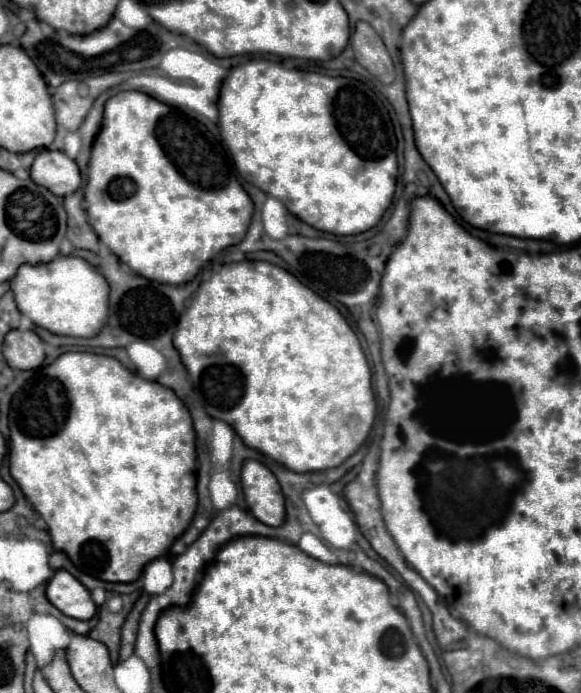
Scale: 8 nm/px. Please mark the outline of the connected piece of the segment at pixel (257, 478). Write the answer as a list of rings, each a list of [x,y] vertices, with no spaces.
[[[246,461],[242,467],[242,489],[250,513],[270,525],[278,527],[284,521],[284,497],[272,471],[260,461]]]

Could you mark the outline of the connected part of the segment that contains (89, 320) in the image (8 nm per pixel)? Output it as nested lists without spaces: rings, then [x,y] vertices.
[[[56,257],[44,265],[22,265],[12,279],[14,299],[20,313],[30,317],[34,325],[56,335],[94,337],[108,317],[108,283],[80,257]]]

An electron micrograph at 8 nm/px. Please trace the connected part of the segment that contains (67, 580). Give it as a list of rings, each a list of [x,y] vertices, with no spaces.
[[[56,571],[46,585],[48,601],[64,615],[80,621],[88,621],[96,613],[96,605],[90,591],[68,571]]]

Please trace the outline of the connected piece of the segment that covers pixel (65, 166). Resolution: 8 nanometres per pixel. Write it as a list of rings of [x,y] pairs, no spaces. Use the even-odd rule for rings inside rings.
[[[50,149],[38,153],[30,167],[30,177],[58,197],[74,193],[82,181],[78,165],[66,153]]]

